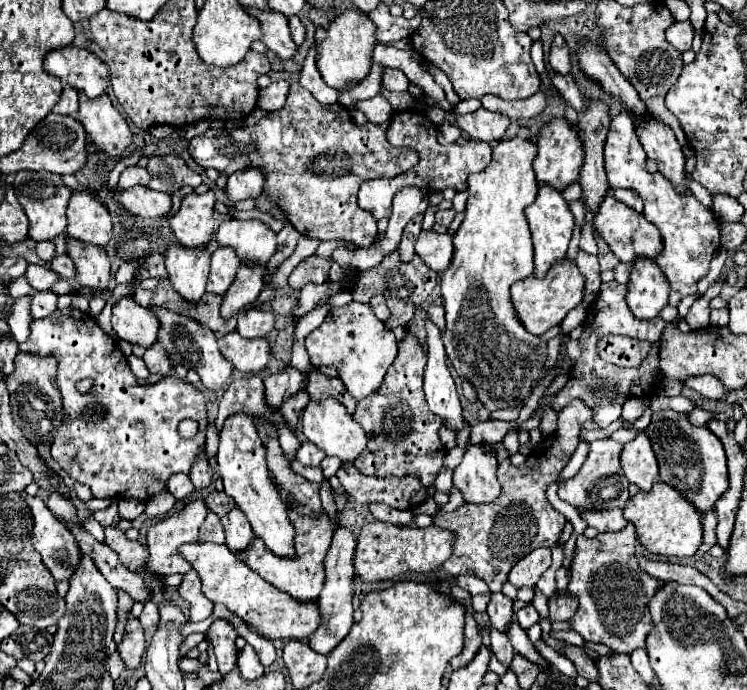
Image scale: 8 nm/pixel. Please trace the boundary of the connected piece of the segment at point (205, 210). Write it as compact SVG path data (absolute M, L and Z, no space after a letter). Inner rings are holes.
M209 190L207 194L189 194L183 198L179 212L169 218L169 226L175 232L177 240L185 248L205 248L213 238L213 206L215 196Z

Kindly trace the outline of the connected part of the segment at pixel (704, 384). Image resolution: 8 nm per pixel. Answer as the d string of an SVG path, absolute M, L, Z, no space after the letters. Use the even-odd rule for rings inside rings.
M699 376L699 378L691 378L685 382L689 388L697 390L699 394L711 398L711 400L721 400L725 398L725 394L729 394L731 390L723 386L723 382L715 380L715 376Z

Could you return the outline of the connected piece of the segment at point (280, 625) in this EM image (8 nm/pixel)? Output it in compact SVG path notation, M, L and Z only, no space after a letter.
M183 544L179 556L185 558L201 578L201 592L215 604L225 604L233 614L245 620L257 634L267 640L305 640L319 626L317 606L303 606L287 598L281 590L275 590L259 574L255 574L245 562L235 558L227 546L219 544Z

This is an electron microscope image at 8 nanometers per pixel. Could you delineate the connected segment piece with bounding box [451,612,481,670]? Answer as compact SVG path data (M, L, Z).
M467 612L465 614L465 646L463 646L463 652L451 660L451 668L453 670L465 668L475 658L479 648L481 648L481 634L473 616Z

